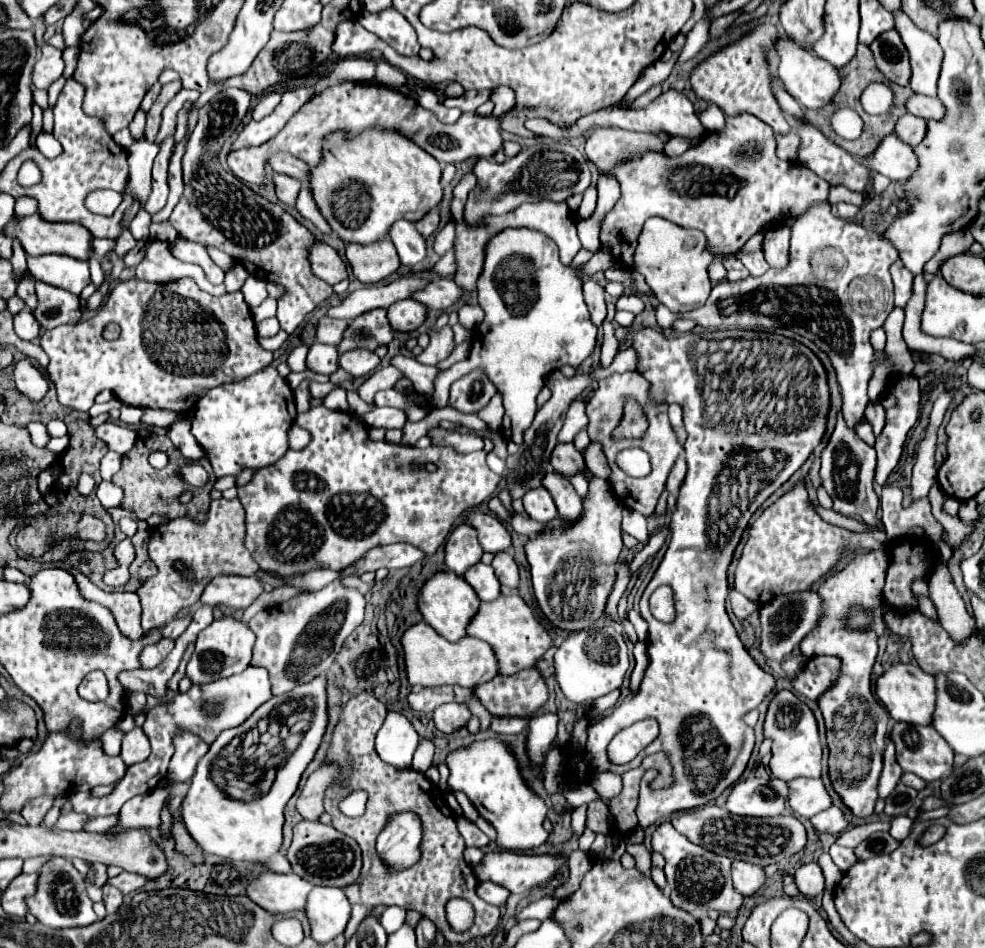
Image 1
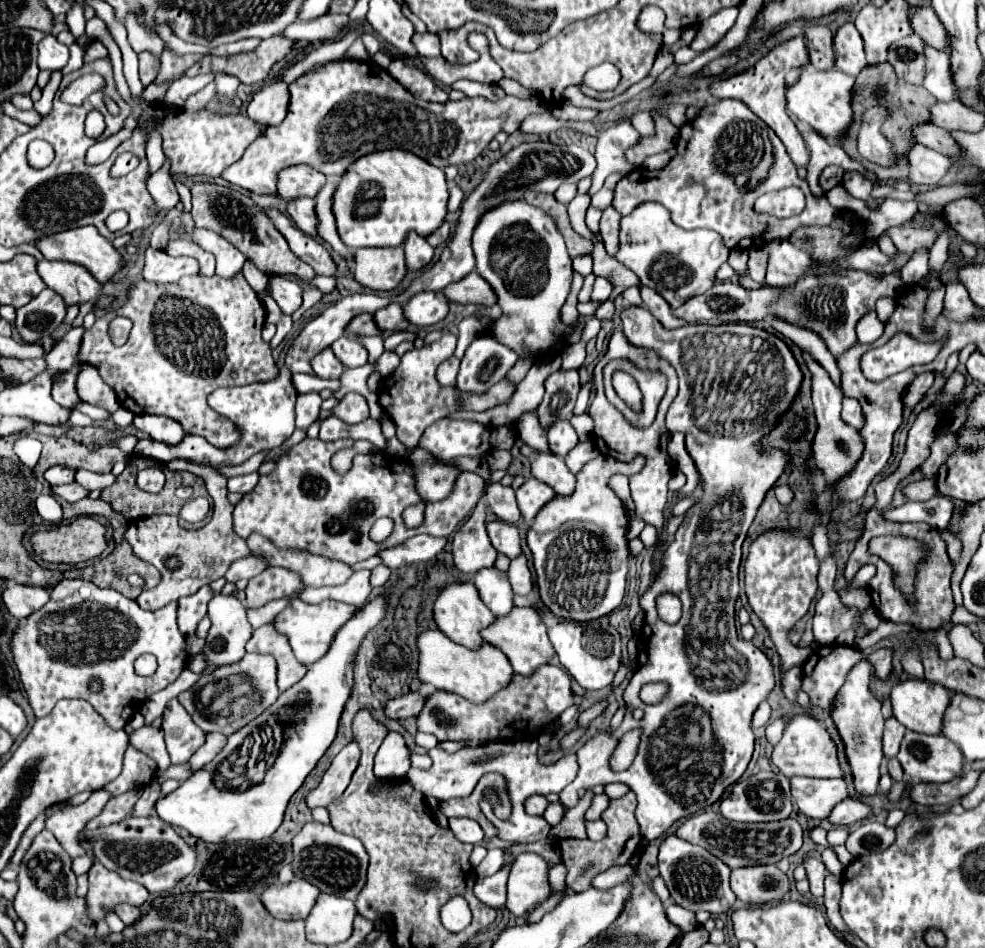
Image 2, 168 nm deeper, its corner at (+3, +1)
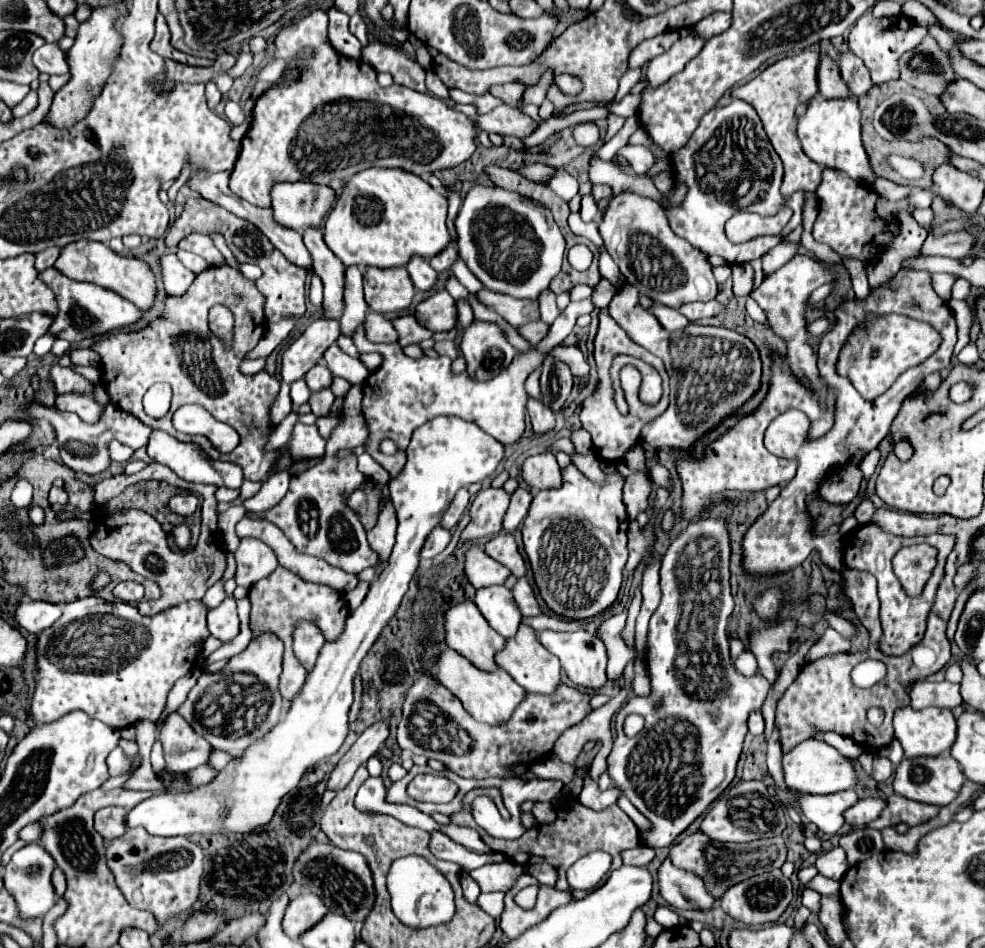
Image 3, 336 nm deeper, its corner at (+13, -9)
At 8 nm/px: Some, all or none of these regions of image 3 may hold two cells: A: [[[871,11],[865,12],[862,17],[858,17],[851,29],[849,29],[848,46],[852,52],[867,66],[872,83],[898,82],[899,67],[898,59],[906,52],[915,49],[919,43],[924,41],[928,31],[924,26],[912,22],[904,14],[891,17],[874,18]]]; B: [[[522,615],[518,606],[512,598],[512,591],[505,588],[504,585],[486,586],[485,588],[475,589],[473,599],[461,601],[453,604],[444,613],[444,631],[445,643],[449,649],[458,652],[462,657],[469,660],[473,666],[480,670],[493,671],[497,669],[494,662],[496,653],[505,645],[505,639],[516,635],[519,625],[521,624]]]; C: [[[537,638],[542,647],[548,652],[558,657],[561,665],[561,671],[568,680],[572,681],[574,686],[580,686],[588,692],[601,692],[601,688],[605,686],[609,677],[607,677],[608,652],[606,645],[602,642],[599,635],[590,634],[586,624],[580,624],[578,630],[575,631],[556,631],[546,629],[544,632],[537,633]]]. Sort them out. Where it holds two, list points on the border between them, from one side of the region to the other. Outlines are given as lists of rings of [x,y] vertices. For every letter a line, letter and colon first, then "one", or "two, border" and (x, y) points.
A: one
B: two, border (473, 599), (473, 603), (487, 623), (504, 639)
C: one

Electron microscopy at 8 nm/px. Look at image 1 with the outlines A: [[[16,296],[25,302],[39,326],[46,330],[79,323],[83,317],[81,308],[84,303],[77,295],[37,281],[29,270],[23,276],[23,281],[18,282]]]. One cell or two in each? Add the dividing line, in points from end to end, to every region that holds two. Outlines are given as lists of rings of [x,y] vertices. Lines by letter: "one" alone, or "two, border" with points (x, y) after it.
A: two, border (35, 279), (34, 290), (38, 303), (33, 313)

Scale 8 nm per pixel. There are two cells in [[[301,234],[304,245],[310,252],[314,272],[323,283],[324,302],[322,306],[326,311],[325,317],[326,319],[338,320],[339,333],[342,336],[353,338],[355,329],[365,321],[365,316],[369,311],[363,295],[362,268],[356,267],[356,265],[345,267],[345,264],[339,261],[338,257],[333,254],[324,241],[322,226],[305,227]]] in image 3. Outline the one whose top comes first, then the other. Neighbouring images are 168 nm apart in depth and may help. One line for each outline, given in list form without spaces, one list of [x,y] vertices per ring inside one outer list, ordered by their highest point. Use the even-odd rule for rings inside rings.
[[[305,227],[301,231],[302,240],[310,252],[314,272],[319,276],[324,288],[323,308],[326,319],[339,320],[344,308],[343,286],[345,264],[339,261],[328,248],[323,237],[323,227]]]
[[[356,265],[345,267],[343,301],[342,316],[338,320],[339,333],[353,338],[355,329],[365,321],[365,316],[369,311],[363,295],[363,271]]]

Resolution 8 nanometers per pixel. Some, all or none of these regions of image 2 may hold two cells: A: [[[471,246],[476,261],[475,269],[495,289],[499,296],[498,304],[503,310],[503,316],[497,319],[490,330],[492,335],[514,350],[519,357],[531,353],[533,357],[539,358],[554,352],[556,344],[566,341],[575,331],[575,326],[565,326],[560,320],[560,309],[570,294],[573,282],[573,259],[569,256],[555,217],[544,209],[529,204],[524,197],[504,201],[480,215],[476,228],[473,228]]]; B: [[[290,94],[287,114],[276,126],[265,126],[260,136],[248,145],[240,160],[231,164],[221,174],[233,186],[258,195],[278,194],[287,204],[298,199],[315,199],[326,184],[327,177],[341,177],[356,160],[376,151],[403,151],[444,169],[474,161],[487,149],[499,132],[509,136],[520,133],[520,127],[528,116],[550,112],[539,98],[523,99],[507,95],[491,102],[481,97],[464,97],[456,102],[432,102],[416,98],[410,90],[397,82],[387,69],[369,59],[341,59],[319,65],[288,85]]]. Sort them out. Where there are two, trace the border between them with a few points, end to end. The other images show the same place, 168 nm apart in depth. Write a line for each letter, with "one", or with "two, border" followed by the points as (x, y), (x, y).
A: one
B: two, border (326, 177), (323, 173), (307, 164), (301, 163), (288, 166), (277, 176), (277, 193)

